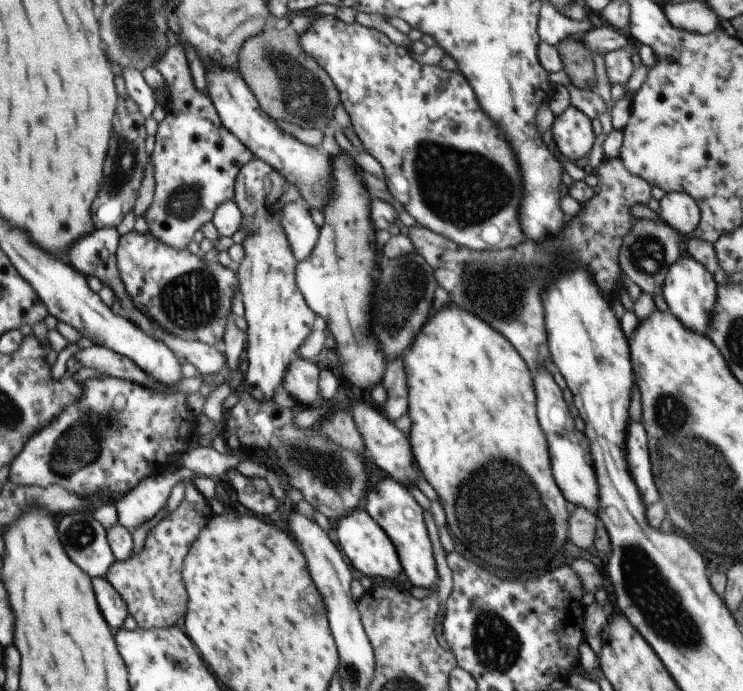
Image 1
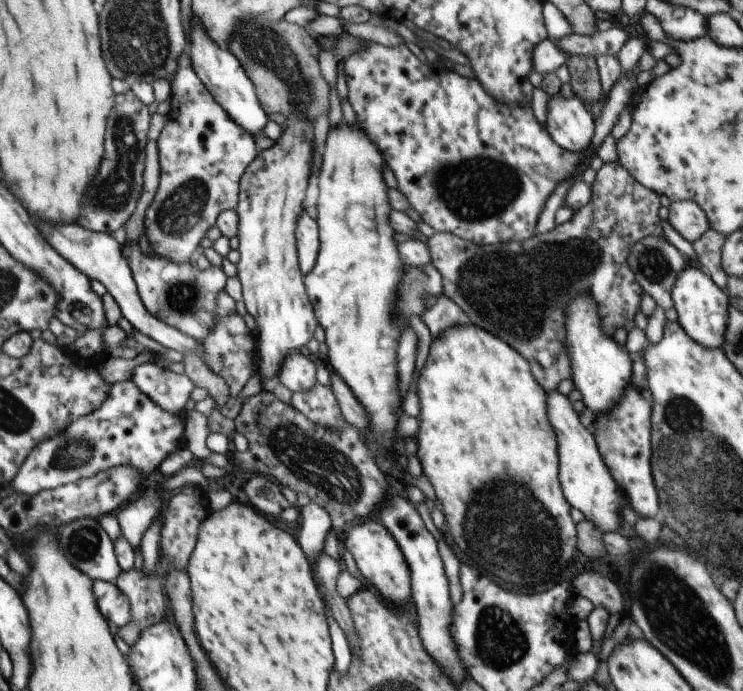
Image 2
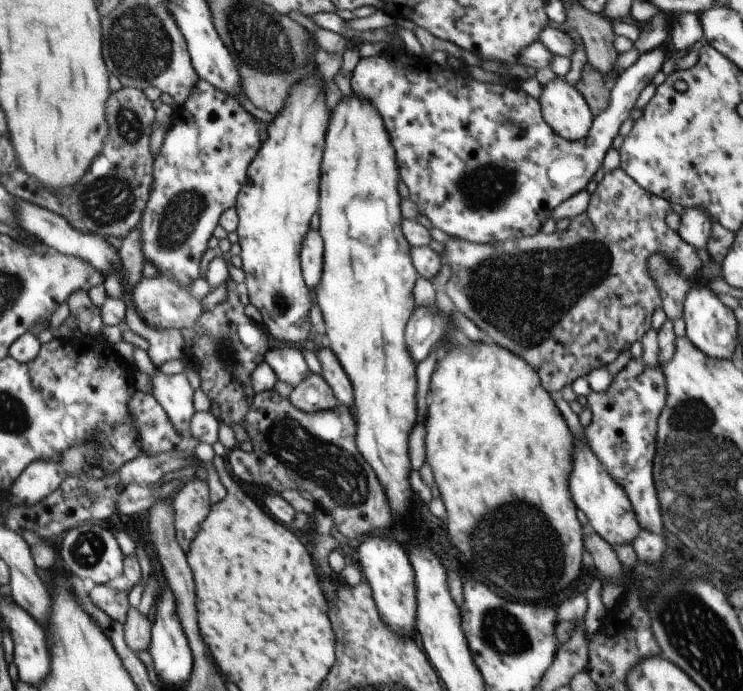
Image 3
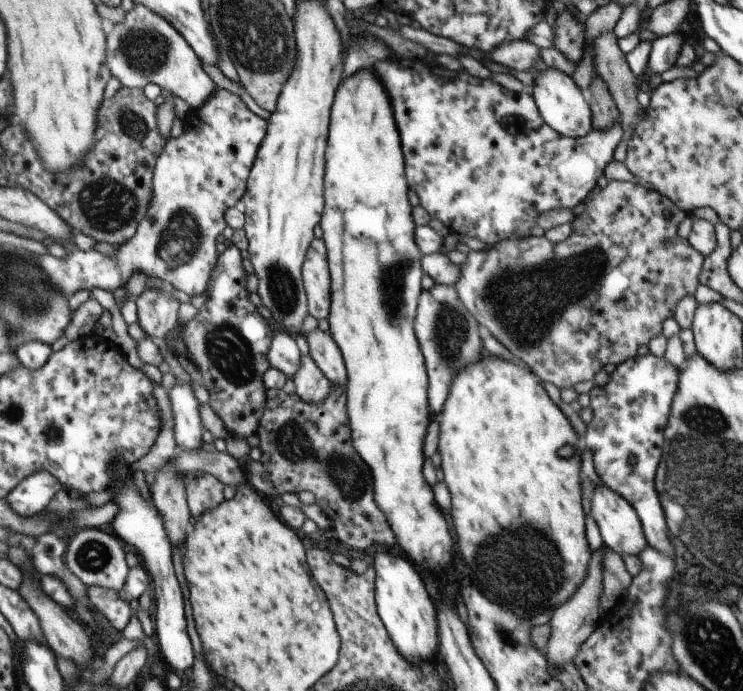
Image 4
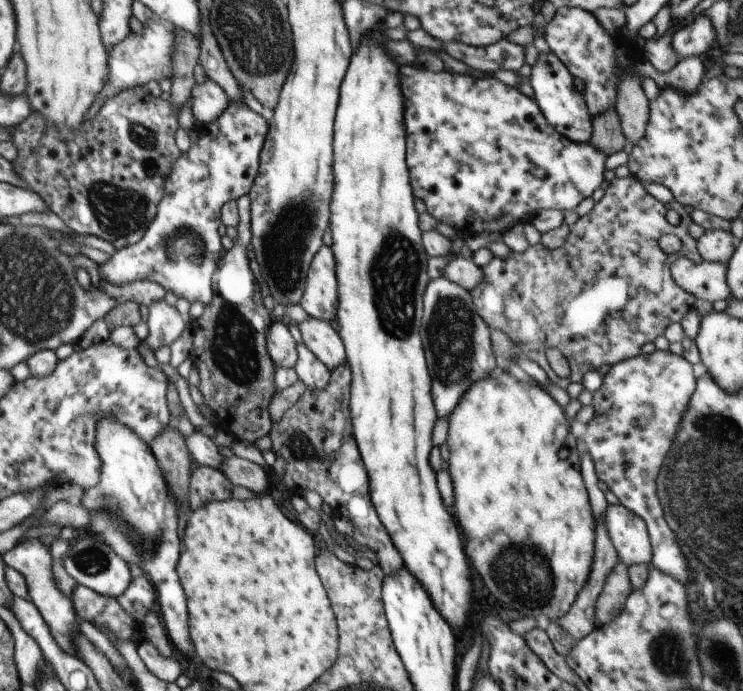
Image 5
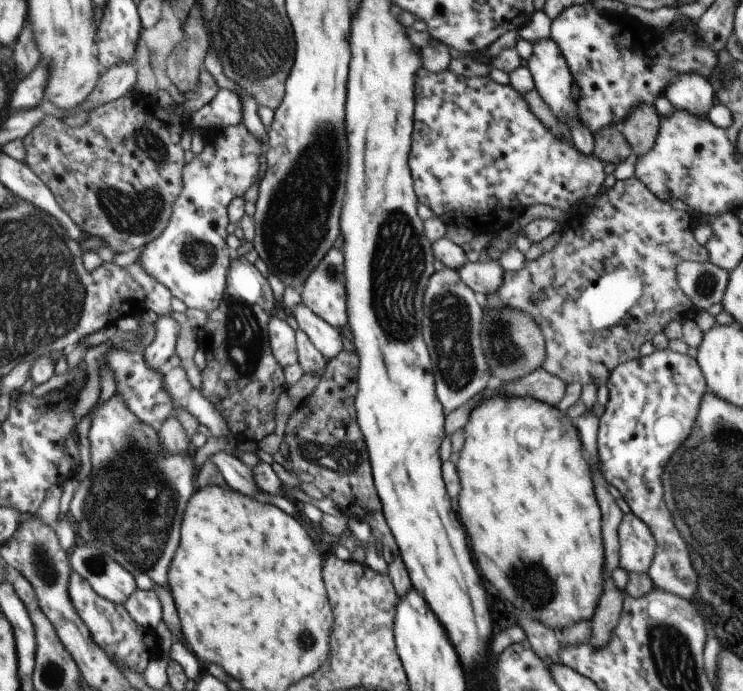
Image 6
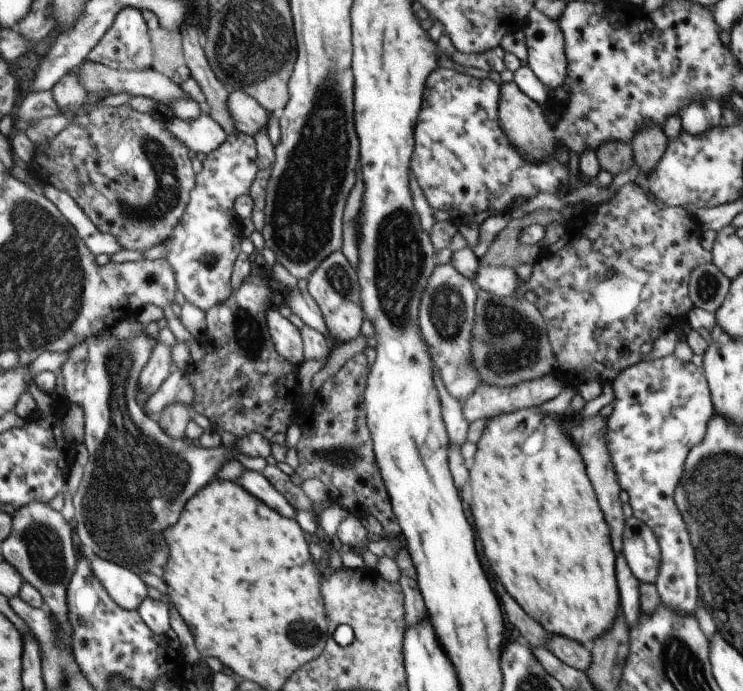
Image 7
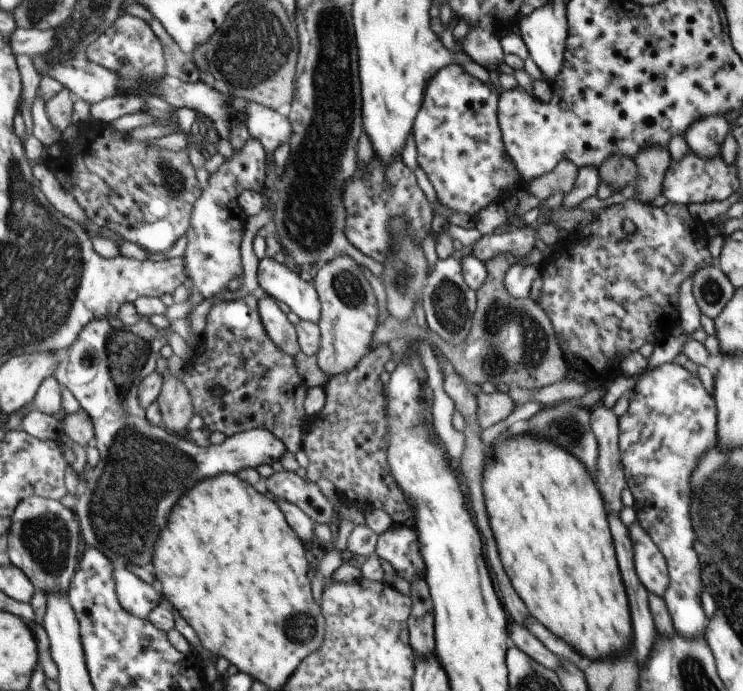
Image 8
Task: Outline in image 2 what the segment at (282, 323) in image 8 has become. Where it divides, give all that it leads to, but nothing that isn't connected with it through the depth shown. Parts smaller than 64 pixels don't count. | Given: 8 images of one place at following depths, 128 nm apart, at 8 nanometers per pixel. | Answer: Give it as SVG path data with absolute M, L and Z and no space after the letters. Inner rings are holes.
M306 351L292 352L282 362L282 368L280 368L277 378L293 394L308 392L312 386L316 386L318 383L316 379L317 367L317 360Z

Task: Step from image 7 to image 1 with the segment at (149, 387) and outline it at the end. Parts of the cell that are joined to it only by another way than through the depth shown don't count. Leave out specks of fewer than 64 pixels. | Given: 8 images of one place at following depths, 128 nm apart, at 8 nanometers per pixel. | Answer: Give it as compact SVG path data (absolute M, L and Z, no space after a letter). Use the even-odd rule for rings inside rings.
M135 230L121 236L116 264L134 306L166 332L209 346L222 341L238 286L235 266L225 268L219 262L208 262L187 248L166 246L149 231L140 234Z

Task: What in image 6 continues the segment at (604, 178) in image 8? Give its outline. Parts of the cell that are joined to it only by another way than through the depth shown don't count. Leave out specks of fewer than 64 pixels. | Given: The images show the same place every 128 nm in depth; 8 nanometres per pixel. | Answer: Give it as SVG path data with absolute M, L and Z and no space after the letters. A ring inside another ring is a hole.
M607 127L593 137L595 140L593 155L605 165L610 163L617 166L632 155L631 146L620 127Z

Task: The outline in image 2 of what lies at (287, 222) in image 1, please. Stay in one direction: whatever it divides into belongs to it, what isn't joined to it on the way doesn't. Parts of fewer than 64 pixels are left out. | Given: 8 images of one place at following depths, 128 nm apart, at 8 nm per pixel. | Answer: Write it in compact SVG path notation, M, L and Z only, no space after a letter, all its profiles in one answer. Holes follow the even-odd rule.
M304 210L298 218L298 222L296 222L294 232L296 232L294 236L296 236L299 268L303 275L306 275L314 268L316 256L318 256L318 250L320 249L318 224Z

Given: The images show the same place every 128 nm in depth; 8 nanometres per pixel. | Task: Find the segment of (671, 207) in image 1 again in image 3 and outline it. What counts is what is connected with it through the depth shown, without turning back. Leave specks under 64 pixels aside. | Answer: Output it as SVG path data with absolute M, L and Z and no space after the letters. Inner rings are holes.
M697 207L685 209L681 215L678 234L695 249L707 248L711 233L711 221Z

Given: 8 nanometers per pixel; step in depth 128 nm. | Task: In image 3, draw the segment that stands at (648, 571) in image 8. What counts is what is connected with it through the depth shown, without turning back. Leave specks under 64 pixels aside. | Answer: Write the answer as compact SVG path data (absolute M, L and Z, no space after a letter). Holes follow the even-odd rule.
M575 437L573 452L573 469L569 476L569 489L572 500L578 510L586 514L596 534L606 542L614 545L630 545L642 530L632 503L626 491L610 478L607 470L600 464L596 455L587 446L586 438Z

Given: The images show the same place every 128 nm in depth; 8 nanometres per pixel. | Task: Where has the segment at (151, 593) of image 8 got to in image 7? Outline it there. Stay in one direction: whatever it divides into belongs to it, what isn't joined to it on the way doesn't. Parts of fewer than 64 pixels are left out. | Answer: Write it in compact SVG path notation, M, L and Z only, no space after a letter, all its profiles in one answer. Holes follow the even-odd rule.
M92 554L87 559L102 586L122 608L136 611L142 601L148 598L147 584L131 568L121 567Z

